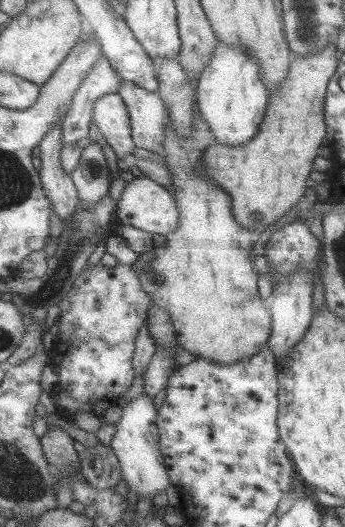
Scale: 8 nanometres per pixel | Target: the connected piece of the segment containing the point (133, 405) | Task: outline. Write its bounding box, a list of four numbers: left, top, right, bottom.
[112,390,174,499]

